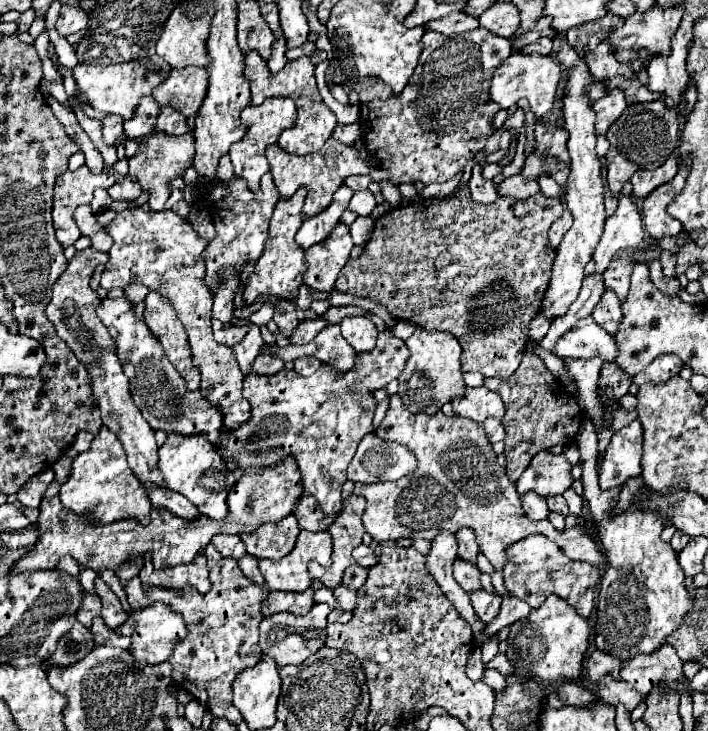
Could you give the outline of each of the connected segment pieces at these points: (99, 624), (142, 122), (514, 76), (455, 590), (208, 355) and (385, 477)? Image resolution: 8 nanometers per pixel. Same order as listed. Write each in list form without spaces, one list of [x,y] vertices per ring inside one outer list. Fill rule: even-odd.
[[[95,617],[93,625],[91,625],[91,633],[97,645],[107,645],[107,647],[121,647],[121,649],[129,649],[131,639],[117,635],[113,629],[109,629],[101,617]]]
[[[141,97],[139,105],[135,107],[135,117],[123,121],[125,135],[131,139],[139,139],[143,135],[153,133],[155,129],[155,117],[159,115],[159,105],[151,97]]]
[[[511,53],[499,69],[495,69],[495,75],[491,79],[491,89],[489,95],[495,103],[499,103],[503,109],[511,109],[517,105],[519,99],[527,99],[531,111],[535,113],[537,119],[545,117],[555,103],[557,87],[563,77],[563,67],[551,57],[551,55],[523,55],[523,53]]]
[[[439,533],[439,537],[435,537],[431,541],[431,549],[429,553],[425,555],[425,561],[427,561],[427,571],[435,577],[435,581],[441,585],[443,593],[449,597],[449,601],[457,607],[459,615],[471,625],[473,629],[473,639],[477,645],[483,645],[485,641],[491,641],[491,639],[497,639],[497,641],[503,641],[507,637],[505,629],[501,629],[499,633],[495,635],[487,635],[485,629],[487,625],[483,625],[483,621],[479,621],[479,617],[475,615],[473,607],[471,607],[471,601],[469,601],[469,595],[467,591],[463,591],[455,579],[453,579],[453,561],[457,559],[457,541],[455,541],[455,535],[453,533]]]
[[[141,207],[117,213],[115,219],[105,225],[105,233],[113,239],[113,247],[109,249],[109,261],[101,277],[101,287],[109,291],[113,287],[125,287],[127,283],[141,283],[147,289],[167,297],[187,331],[193,365],[201,373],[199,391],[211,405],[221,407],[225,429],[235,429],[245,423],[249,419],[249,403],[241,393],[245,375],[239,371],[233,351],[219,345],[211,333],[213,295],[203,285],[205,261],[201,257],[207,241],[199,239],[191,229],[191,223],[173,211],[145,211]]]
[[[371,433],[359,443],[357,453],[349,463],[347,479],[353,483],[397,481],[403,475],[413,473],[415,467],[417,461],[405,445],[387,443]]]

